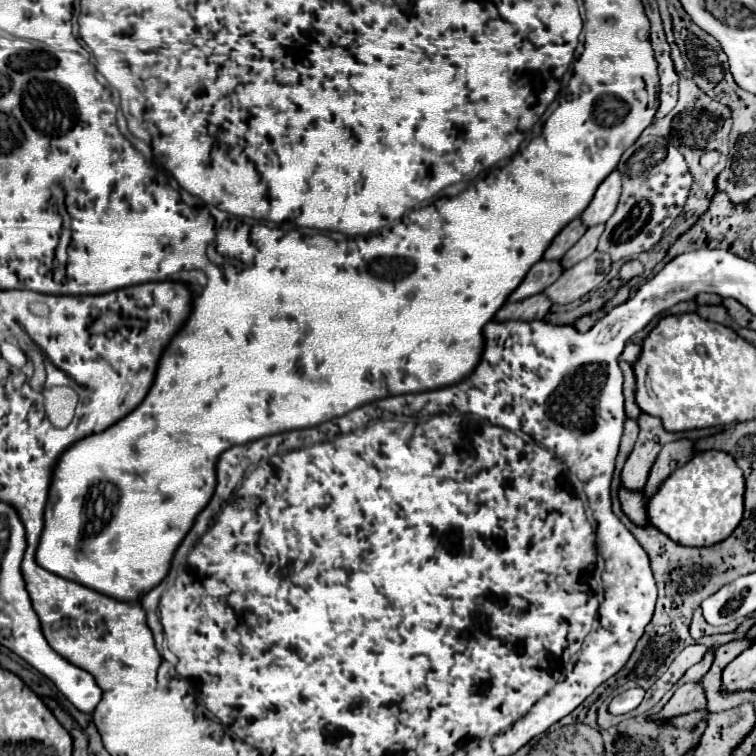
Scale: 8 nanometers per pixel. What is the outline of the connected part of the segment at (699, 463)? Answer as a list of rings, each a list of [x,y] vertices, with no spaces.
[[[706,450],[706,452],[698,452],[688,464],[684,464],[672,476],[668,476],[660,486],[660,490],[648,500],[646,510],[648,510],[650,524],[656,526],[674,542],[682,546],[712,546],[728,538],[732,530],[740,524],[742,510],[744,510],[742,496],[744,496],[744,476],[742,470],[736,466],[734,458],[720,450]]]

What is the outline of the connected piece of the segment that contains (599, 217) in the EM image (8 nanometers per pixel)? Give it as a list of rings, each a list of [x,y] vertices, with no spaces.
[[[614,170],[598,186],[592,202],[588,204],[588,208],[580,216],[582,222],[586,226],[594,226],[594,224],[606,222],[614,214],[614,210],[618,206],[620,192],[622,192],[622,178],[620,178],[620,172]]]

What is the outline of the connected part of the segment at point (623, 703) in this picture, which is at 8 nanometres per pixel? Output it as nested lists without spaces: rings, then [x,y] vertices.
[[[642,688],[626,690],[626,692],[618,694],[618,696],[610,702],[608,712],[610,712],[610,714],[628,714],[628,712],[632,712],[634,708],[638,708],[642,700],[644,700],[644,690],[642,690]]]

